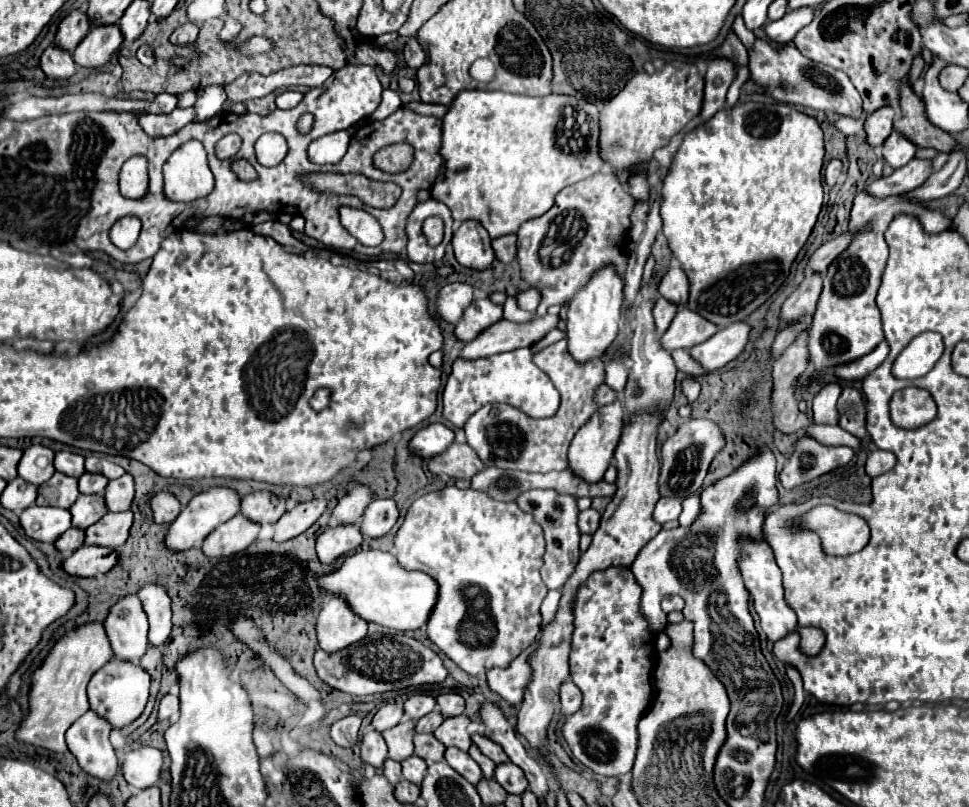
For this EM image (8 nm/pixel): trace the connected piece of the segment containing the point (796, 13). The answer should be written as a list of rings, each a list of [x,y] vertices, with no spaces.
[[[809,6],[787,12],[781,20],[765,24],[767,38],[773,42],[779,42],[779,44],[791,42],[795,38],[795,34],[813,20],[813,14],[815,14],[815,8],[809,8]]]

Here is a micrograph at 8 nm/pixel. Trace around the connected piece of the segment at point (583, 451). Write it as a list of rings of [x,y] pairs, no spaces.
[[[613,402],[609,406],[601,406],[593,416],[591,422],[587,422],[579,434],[575,434],[571,446],[569,446],[569,470],[573,474],[577,474],[579,478],[583,478],[585,482],[601,482],[607,466],[613,460],[613,452],[619,444],[619,436],[623,430],[623,410],[619,402]]]

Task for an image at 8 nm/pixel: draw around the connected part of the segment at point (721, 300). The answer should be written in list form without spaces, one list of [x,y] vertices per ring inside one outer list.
[[[743,102],[689,128],[663,176],[663,234],[691,282],[687,308],[719,328],[745,320],[787,278],[823,206],[823,132],[815,118],[781,102]]]

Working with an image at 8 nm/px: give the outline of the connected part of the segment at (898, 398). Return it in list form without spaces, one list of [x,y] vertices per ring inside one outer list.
[[[907,388],[893,396],[891,418],[901,428],[917,428],[923,422],[931,422],[937,414],[937,406],[929,392],[921,388]]]

